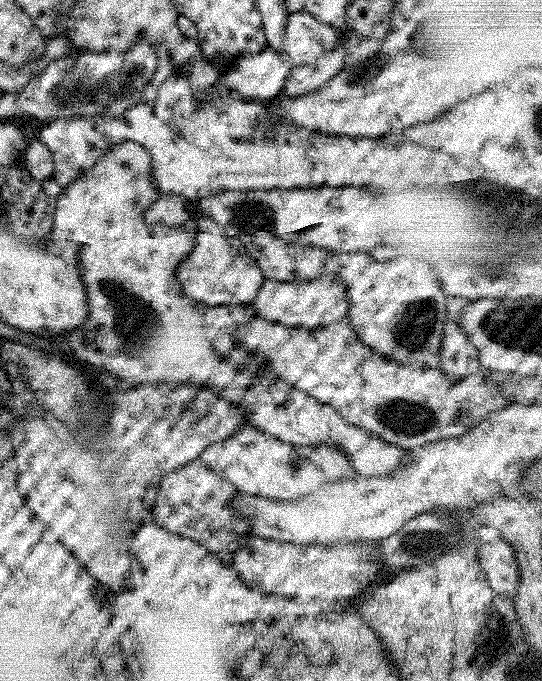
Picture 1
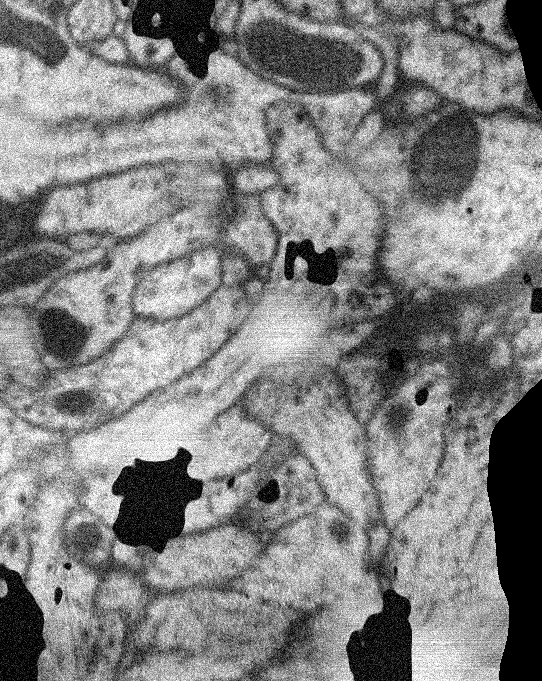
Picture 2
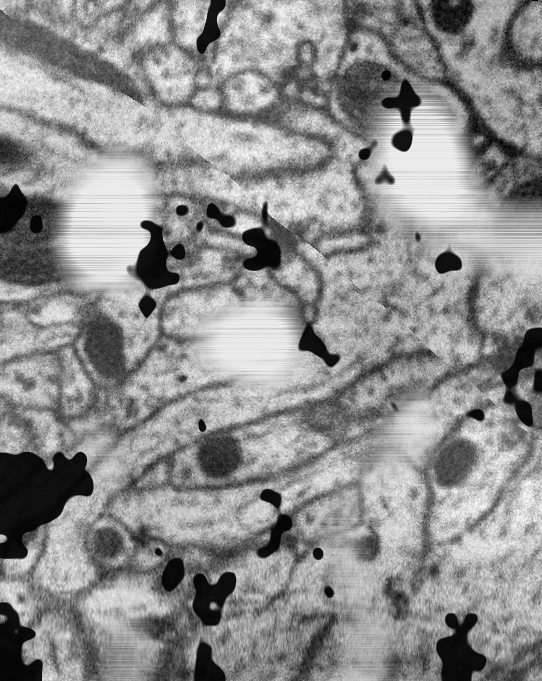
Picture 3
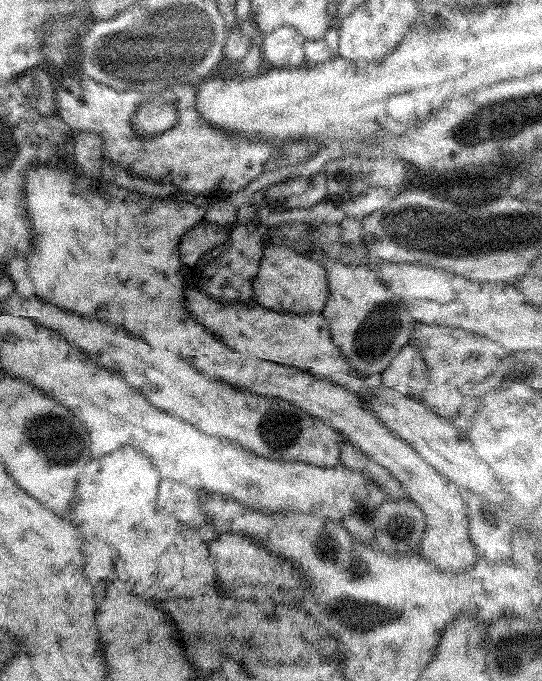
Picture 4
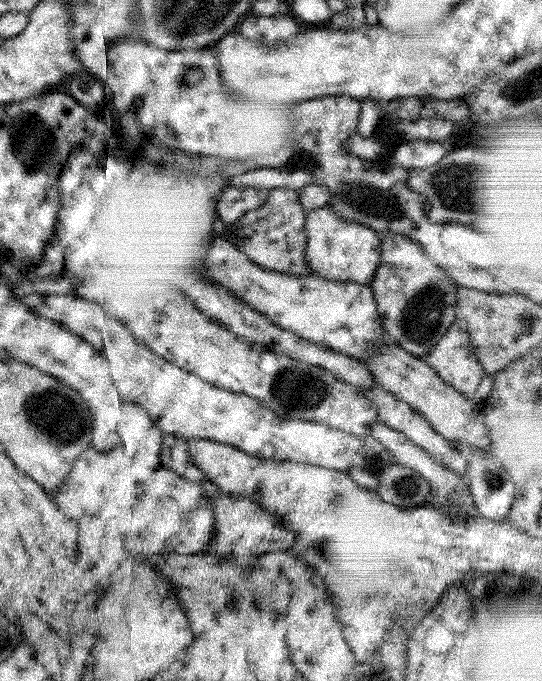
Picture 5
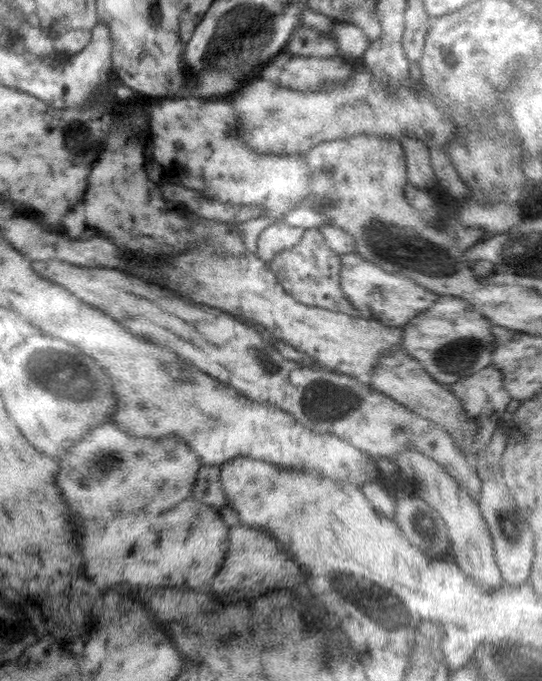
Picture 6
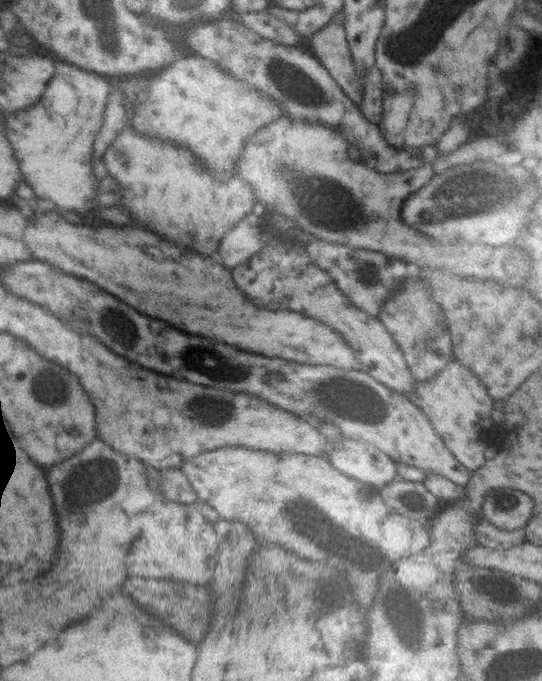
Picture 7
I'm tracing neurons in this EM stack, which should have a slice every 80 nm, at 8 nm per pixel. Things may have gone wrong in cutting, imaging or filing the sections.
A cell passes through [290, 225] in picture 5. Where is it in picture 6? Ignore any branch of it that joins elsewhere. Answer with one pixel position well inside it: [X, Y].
[308, 274]

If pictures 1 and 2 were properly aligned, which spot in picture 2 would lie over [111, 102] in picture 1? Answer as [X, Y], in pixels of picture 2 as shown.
[296, 69]

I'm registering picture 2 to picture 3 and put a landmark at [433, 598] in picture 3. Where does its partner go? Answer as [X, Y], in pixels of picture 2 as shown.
[414, 571]

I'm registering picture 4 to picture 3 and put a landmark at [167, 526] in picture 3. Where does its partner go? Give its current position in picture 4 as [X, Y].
[339, 504]

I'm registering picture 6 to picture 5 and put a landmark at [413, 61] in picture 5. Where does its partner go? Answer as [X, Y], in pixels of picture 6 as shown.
[457, 110]

